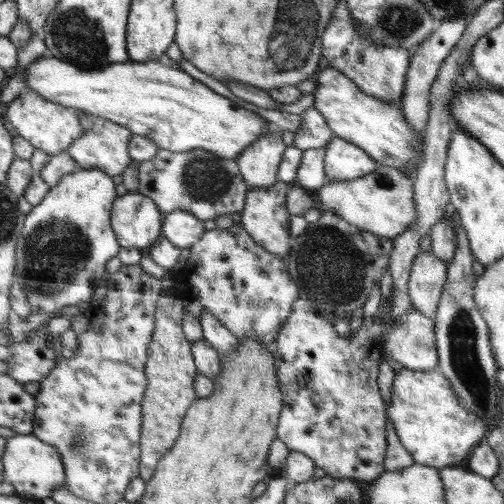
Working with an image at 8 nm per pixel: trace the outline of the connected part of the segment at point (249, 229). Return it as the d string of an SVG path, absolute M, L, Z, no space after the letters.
M278 181L272 187L251 187L245 199L244 209L241 211L241 221L246 232L258 246L262 246L266 251L287 260L290 252L290 227L291 215L287 210L286 196L290 185Z

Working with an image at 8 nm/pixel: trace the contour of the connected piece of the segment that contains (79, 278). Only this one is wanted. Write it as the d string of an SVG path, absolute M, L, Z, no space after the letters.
M88 168L66 174L55 187L50 188L49 192L43 197L42 203L32 208L32 211L26 216L25 224L22 227L22 240L18 240L18 283L22 291L26 293L31 312L50 314L51 312L58 312L64 306L78 306L78 303L82 301L90 301L92 294L94 294L94 288L98 286L98 280L104 276L106 262L112 256L117 256L120 252L119 242L116 242L116 239L118 239L117 234L113 231L112 227L111 213L115 201L114 180L100 168Z

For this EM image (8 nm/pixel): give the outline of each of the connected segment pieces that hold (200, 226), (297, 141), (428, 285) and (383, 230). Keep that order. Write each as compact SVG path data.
M178 209L164 214L161 238L170 240L180 249L190 248L205 231L204 221Z
M313 106L306 109L300 116L302 126L294 133L292 146L300 151L325 148L327 143L334 138L334 134L326 124L324 116L320 115Z
M420 251L414 259L412 269L410 270L408 280L408 294L411 304L416 310L422 312L424 316L434 321L434 315L442 296L442 290L447 280L447 264L446 261L439 259L432 251Z
M378 165L373 172L355 180L327 180L316 192L320 205L328 212L333 211L354 227L392 240L406 231L416 219L413 191L413 179L408 179L396 168Z

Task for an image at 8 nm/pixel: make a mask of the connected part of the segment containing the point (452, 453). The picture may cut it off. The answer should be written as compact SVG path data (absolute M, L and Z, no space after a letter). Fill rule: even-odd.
M402 369L393 378L387 419L416 464L441 469L460 464L487 436L488 420L478 419L463 407L440 371Z

